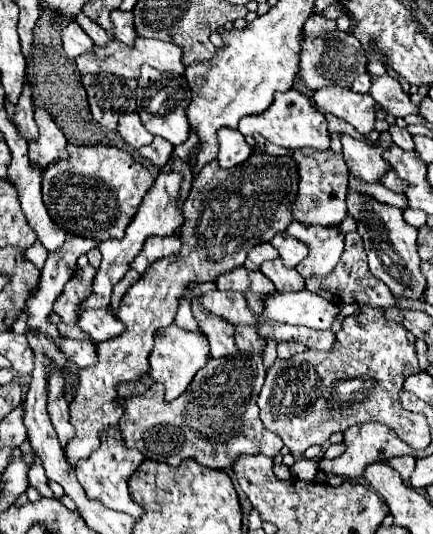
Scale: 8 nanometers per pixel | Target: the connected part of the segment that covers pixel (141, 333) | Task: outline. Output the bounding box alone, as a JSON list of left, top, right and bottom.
[64,152,300,468]

